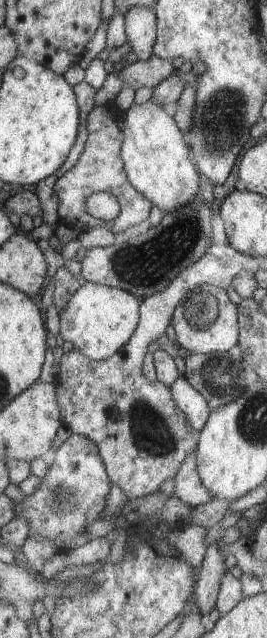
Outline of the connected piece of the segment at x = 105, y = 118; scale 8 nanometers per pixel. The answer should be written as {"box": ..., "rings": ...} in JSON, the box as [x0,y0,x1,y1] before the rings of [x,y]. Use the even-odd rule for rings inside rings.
{"box":[55,105,153,234],"rings":[[[98,105],[94,107],[89,115],[87,116],[88,130],[87,141],[85,142],[84,151],[80,154],[76,164],[70,168],[63,176],[60,176],[55,183],[55,191],[59,198],[59,207],[57,211],[58,223],[63,223],[66,226],[77,229],[80,233],[87,231],[94,227],[104,227],[106,230],[113,232],[114,234],[126,230],[128,227],[132,230],[135,229],[136,225],[146,220],[150,214],[150,209],[153,204],[142,196],[128,180],[127,174],[123,169],[123,160],[121,159],[121,146],[124,140],[123,130],[120,130],[114,120],[114,116],[110,114],[110,108],[106,105]],[[94,192],[109,192],[113,194],[120,203],[121,211],[120,214],[113,221],[99,221],[92,215],[86,212],[86,200]]]}

